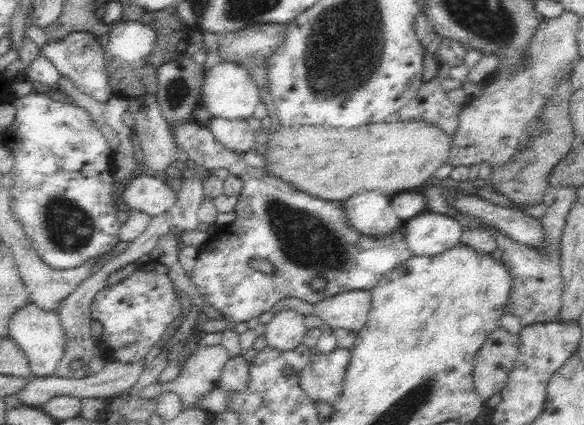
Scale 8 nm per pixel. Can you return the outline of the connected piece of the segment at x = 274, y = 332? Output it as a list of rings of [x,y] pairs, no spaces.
[[[283,309],[265,324],[264,337],[272,350],[288,352],[303,344],[302,340],[306,334],[305,315],[294,309]]]

